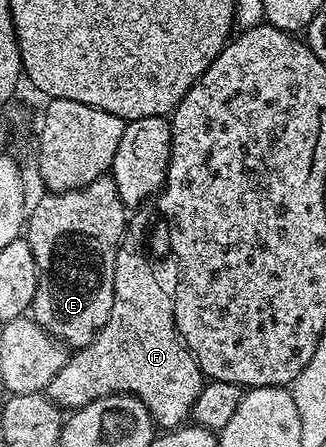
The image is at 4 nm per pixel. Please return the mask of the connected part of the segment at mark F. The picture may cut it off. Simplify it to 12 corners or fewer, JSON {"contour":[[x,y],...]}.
{"contour":[[130,213],[113,310],[45,395],[74,410],[127,393],[160,429],[205,377],[175,325],[172,269]]}

